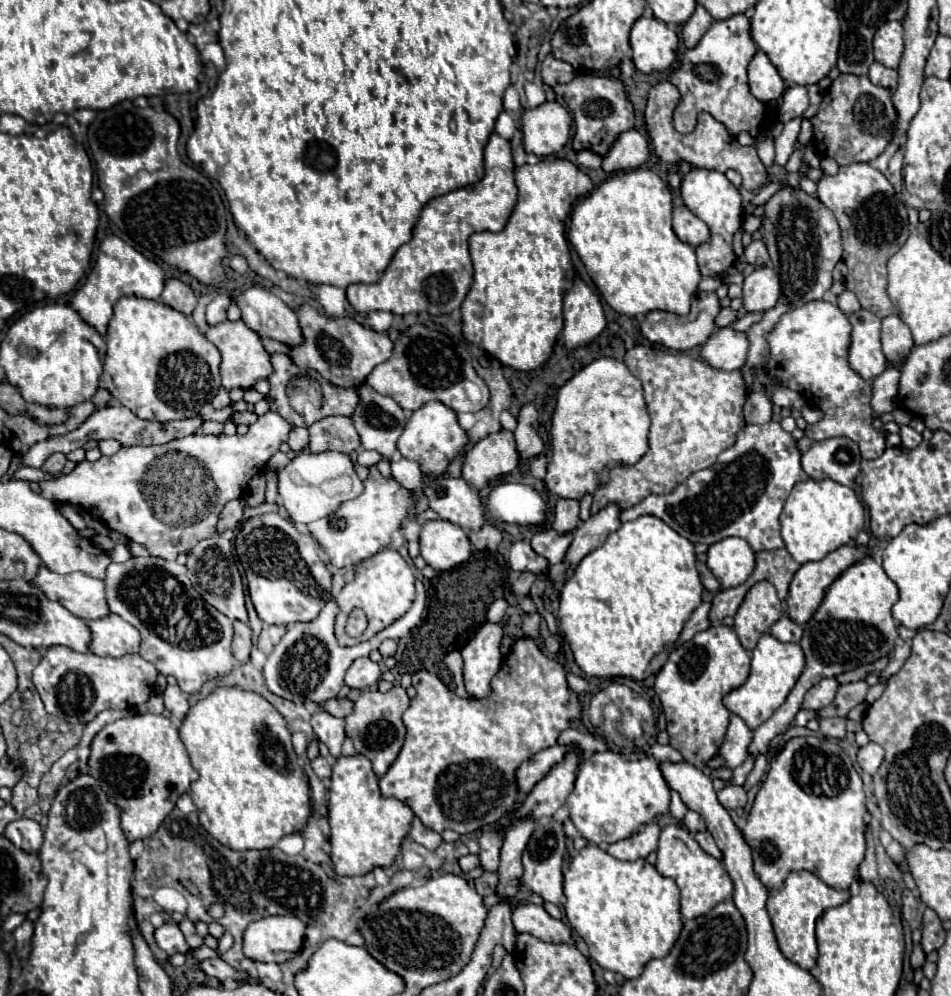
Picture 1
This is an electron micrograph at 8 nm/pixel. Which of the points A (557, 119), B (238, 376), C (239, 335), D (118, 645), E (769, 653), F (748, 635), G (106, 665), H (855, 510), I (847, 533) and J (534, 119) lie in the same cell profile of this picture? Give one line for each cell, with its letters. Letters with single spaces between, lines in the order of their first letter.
A J
B C
D
E
F
G
H I

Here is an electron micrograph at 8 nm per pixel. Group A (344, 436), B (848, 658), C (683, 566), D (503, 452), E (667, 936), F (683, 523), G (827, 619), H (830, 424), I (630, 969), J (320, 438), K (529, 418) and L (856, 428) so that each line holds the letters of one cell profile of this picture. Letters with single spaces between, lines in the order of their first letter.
A J
B G
C
D
E I
F
H L
K

